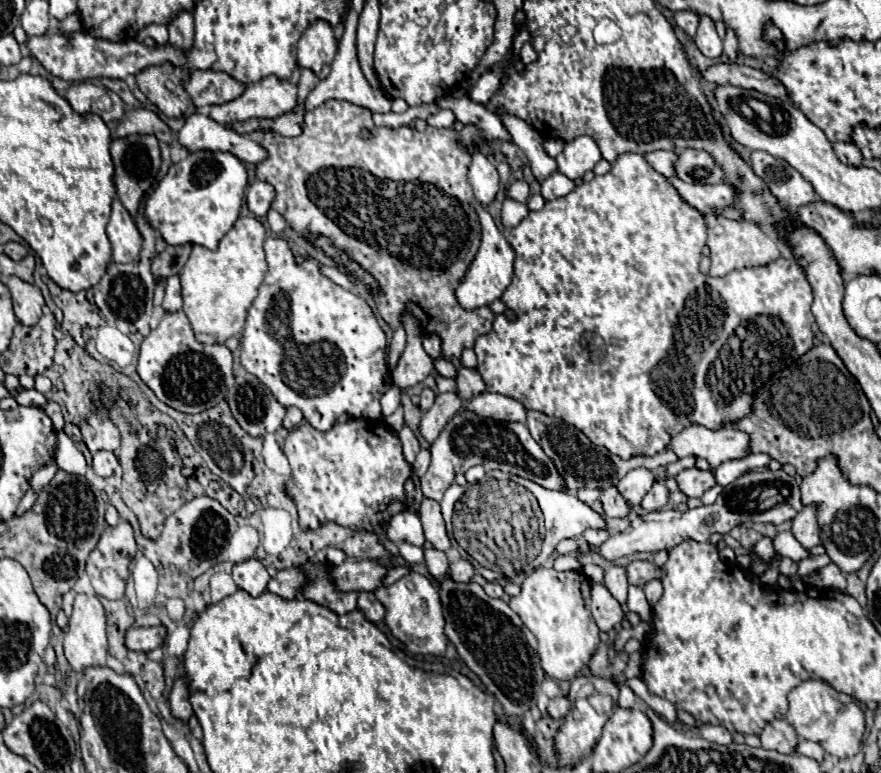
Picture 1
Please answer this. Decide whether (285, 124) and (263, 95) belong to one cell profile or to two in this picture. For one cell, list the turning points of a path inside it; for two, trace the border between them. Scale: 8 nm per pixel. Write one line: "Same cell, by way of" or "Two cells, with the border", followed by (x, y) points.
Two cells, with the border (234, 128), (237, 123), (244, 123), (248, 120), (280, 117), (286, 112), (292, 111), (298, 104)

